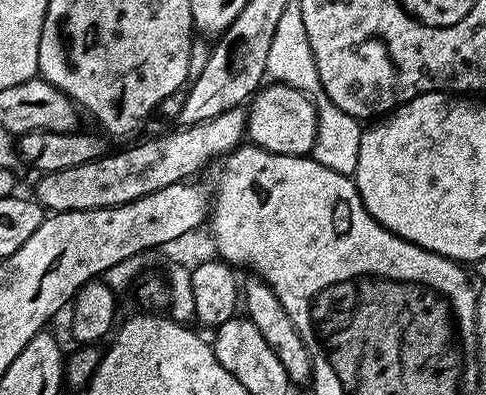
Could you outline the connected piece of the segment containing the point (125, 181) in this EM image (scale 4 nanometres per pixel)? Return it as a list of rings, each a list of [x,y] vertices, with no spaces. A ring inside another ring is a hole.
[[[245,107],[233,108],[224,114],[216,114],[216,118],[208,118],[199,124],[188,124],[175,127],[175,132],[166,132],[155,140],[146,140],[135,148],[126,148],[123,152],[117,150],[102,156],[99,160],[84,162],[84,166],[72,166],[68,170],[56,170],[55,172],[43,172],[37,177],[38,185],[32,192],[33,199],[47,213],[55,212],[79,212],[80,210],[100,210],[127,204],[133,200],[144,198],[156,190],[164,190],[164,186],[172,186],[189,181],[197,174],[198,170],[205,166],[210,159],[221,158],[233,148],[239,147],[247,139]]]

